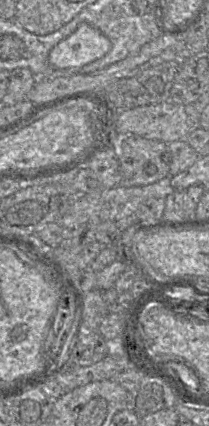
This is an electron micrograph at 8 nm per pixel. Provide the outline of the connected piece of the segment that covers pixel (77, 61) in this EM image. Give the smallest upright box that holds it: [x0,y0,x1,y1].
[48,23,111,72]

